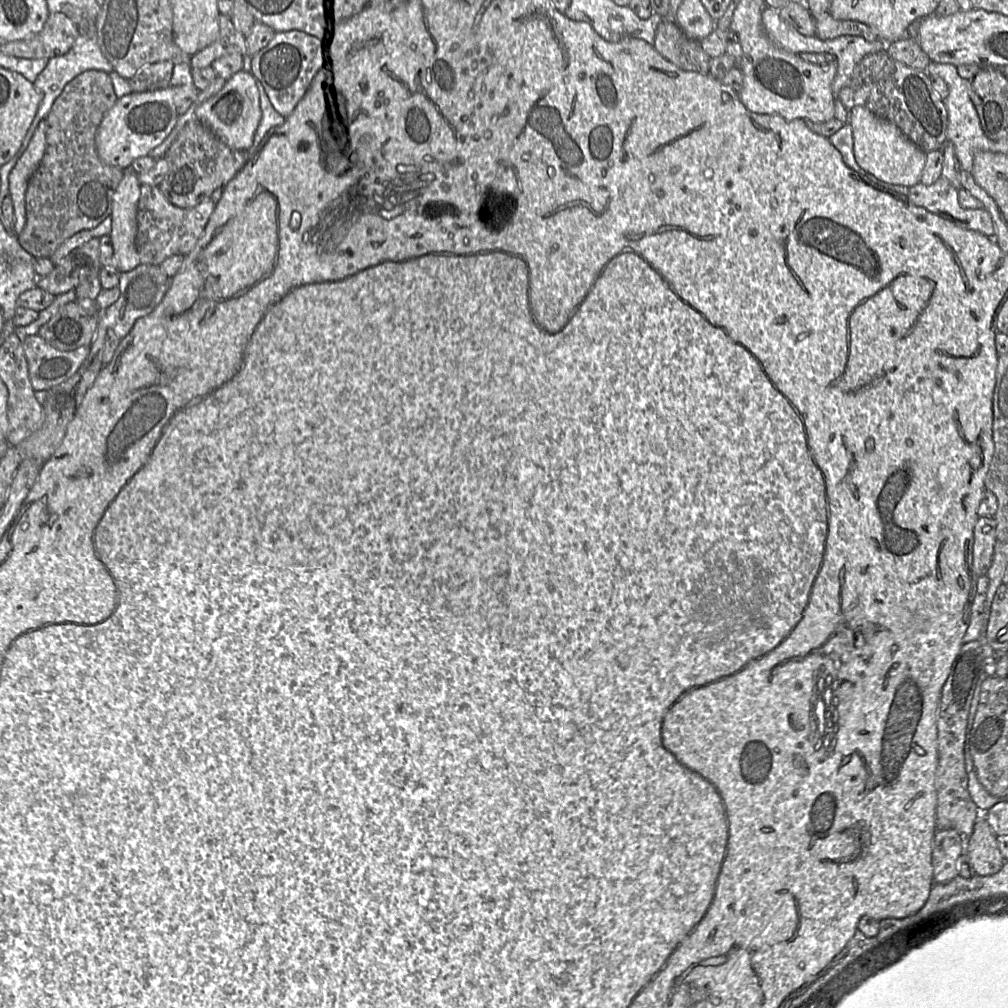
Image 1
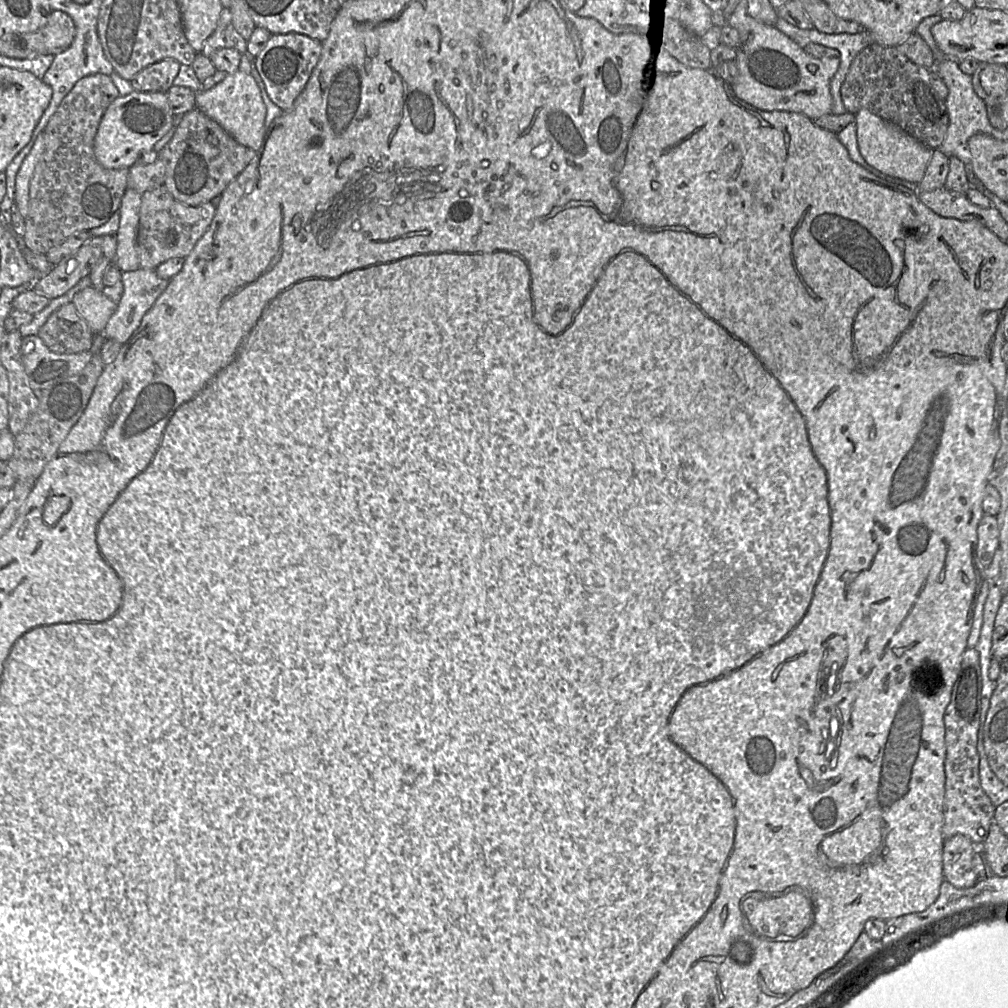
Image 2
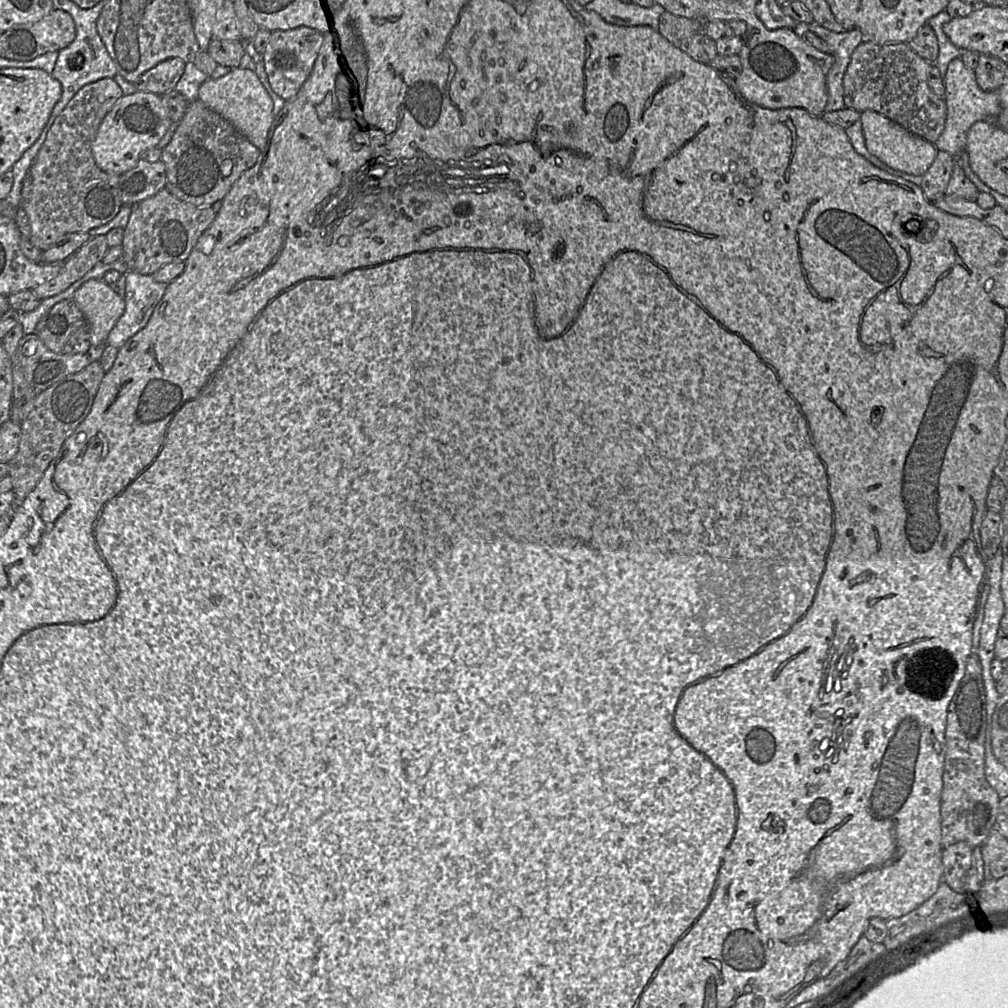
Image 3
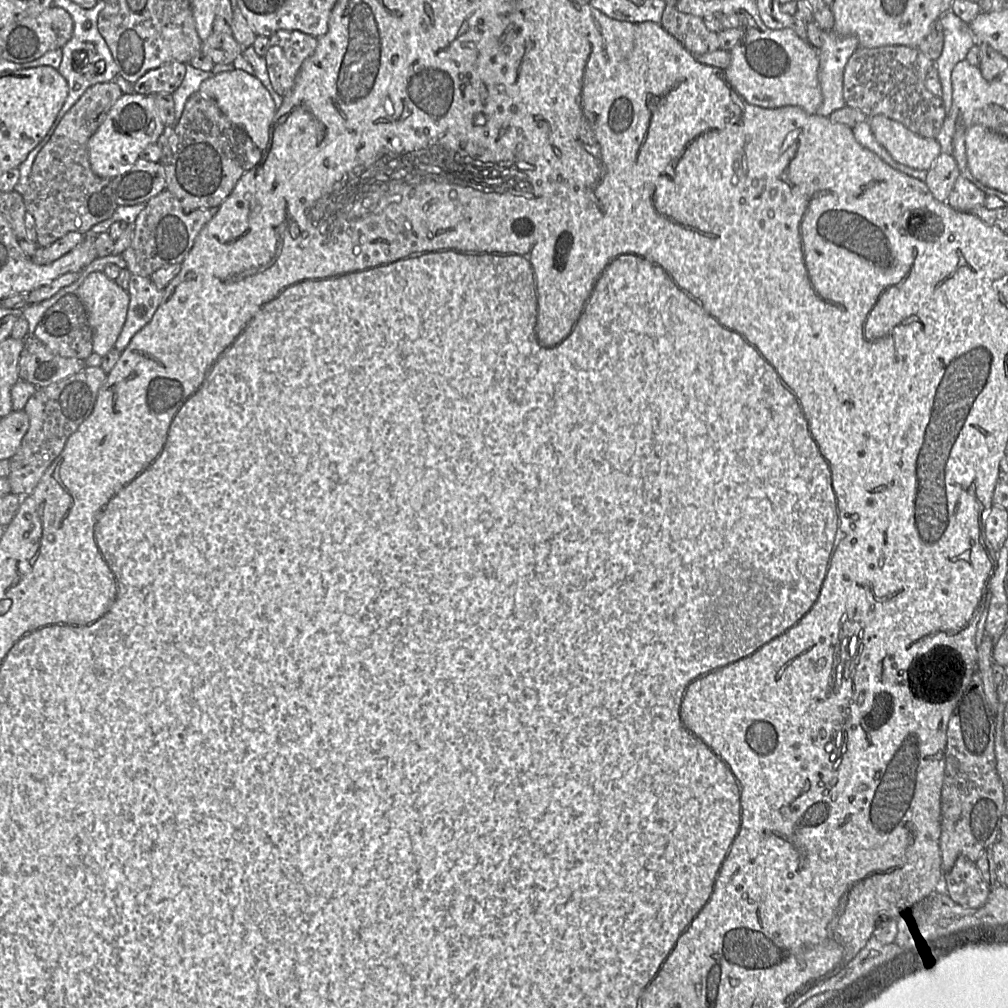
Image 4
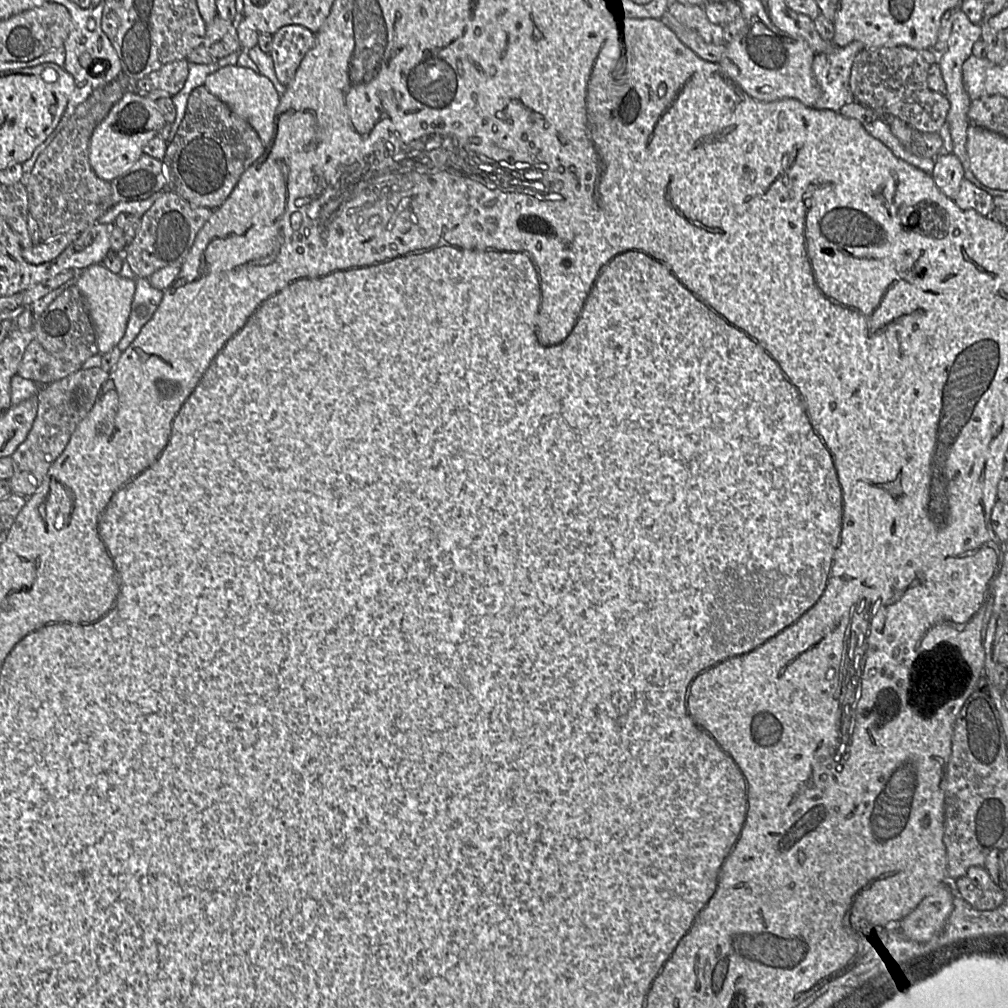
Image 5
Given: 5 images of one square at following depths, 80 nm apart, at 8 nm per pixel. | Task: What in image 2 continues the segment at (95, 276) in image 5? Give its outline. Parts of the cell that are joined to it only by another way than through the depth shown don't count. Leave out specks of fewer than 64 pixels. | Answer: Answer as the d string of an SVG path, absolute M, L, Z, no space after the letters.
M87 286L74 295L72 303L90 330L101 334L117 304L92 286Z

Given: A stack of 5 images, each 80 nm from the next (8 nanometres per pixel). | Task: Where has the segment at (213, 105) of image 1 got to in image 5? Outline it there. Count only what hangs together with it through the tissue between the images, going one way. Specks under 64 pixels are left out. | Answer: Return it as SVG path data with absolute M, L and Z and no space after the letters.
M237 65L227 66L209 75L204 86L224 102L233 113L246 120L257 132L263 145L268 146L273 136L275 112L281 96L267 77L248 68Z

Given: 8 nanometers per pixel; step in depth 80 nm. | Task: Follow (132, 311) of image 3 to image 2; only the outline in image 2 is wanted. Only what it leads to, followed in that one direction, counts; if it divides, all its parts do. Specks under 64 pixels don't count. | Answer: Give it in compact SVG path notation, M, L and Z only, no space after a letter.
M138 268L121 273L123 294L115 312L109 318L101 335L124 344L166 289L169 280L160 278L155 269Z

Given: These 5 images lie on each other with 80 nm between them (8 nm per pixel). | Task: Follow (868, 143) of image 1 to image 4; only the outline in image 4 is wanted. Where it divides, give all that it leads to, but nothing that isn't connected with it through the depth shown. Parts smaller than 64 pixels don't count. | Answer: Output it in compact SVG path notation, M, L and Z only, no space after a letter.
M885 115L868 117L868 122L877 142L900 164L927 171L941 153L936 138L919 136Z

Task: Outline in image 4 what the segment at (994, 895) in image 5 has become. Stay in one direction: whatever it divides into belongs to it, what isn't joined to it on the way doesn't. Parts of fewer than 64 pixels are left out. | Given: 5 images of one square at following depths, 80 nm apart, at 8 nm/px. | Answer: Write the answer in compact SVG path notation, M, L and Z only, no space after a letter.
M959 856L951 870L944 874L941 888L955 902L979 908L987 901L992 886L983 879L975 862Z

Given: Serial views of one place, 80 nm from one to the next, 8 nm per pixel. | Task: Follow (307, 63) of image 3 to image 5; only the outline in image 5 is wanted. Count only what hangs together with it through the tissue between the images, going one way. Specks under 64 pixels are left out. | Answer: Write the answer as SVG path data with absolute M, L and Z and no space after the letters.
M286 25L273 36L270 56L279 82L287 87L303 58L315 44L315 34L301 25Z

